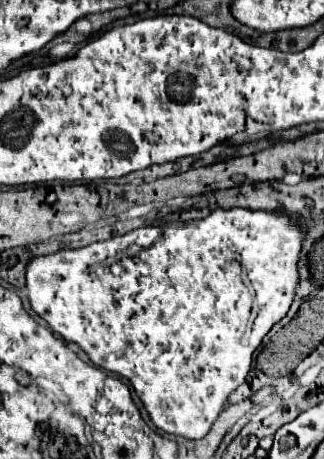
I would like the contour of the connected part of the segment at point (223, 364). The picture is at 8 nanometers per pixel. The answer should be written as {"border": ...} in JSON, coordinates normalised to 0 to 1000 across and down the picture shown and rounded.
{"border":[[[670,453],[645,471],[620,479],[590,479],[571,492],[454,492],[454,497],[404,501],[380,514],[336,519],[324,527],[293,527],[262,540],[182,545],[151,558],[108,558],[83,571],[83,584],[77,584],[83,649],[108,684],[120,684],[164,723],[176,723],[207,745],[238,745],[299,797],[336,810],[361,810],[367,819],[392,824],[404,841],[417,845],[417,854],[429,858],[435,876],[448,880],[472,924],[491,937],[515,946],[565,950],[583,959],[614,959],[651,937],[707,858],[738,837],[756,832],[775,802],[781,767],[799,758],[812,732],[843,715],[843,706],[855,706],[892,680],[910,632],[923,623],[917,575],[923,575],[923,553],[929,553],[941,514],[948,514],[948,501],[935,497],[935,488],[904,484],[892,466],[830,462],[830,458],[769,458],[769,453],[707,453],[707,458]]]}

